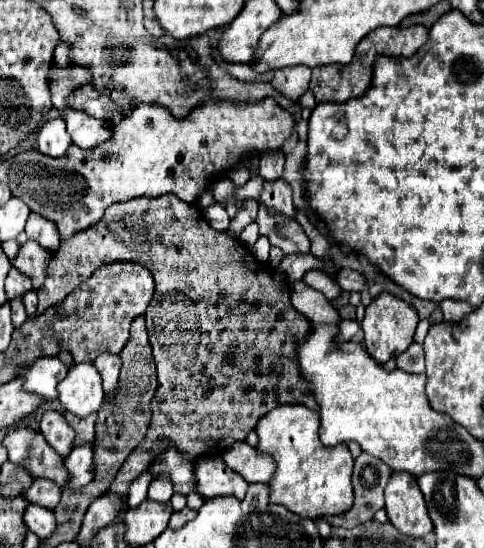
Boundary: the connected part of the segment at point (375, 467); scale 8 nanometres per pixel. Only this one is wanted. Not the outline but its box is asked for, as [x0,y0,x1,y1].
[327,453,391,529]

